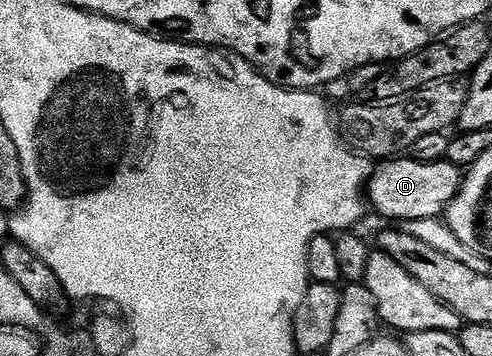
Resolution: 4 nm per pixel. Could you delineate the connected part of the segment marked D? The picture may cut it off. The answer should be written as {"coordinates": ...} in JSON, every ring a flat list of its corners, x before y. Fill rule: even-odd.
{"coordinates":[[389,159,378,165,381,166,374,173,372,170,367,181,367,201,372,212,374,209,375,212,382,213,385,217,390,217,393,220,390,222,393,223,427,221,440,218,445,210,448,209,451,199,455,199,463,176,462,170,458,166,452,165,450,161,446,160,436,161,435,163,419,163,408,159]]}

